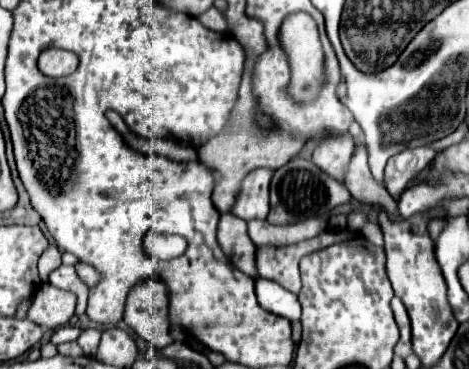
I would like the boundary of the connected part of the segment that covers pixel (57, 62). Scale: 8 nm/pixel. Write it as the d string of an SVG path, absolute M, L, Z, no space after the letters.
M45 50L45 54L41 54L41 72L45 76L67 76L71 72L75 72L79 66L79 58L73 52L67 50Z

